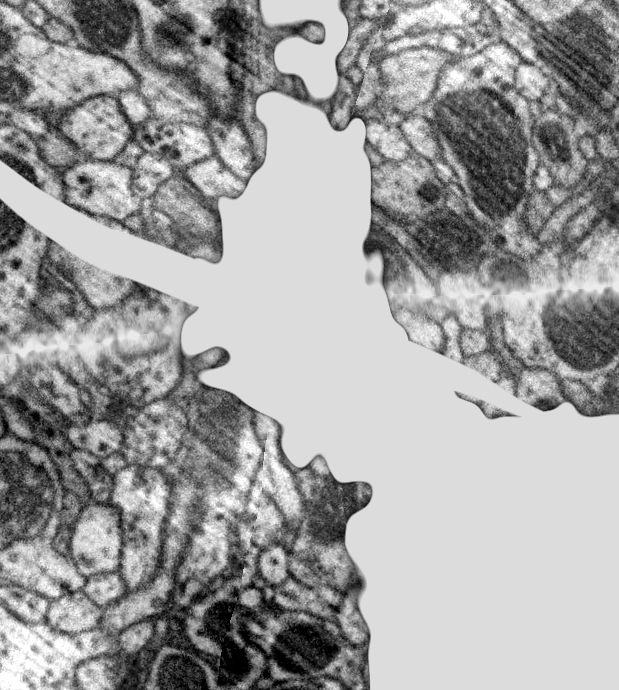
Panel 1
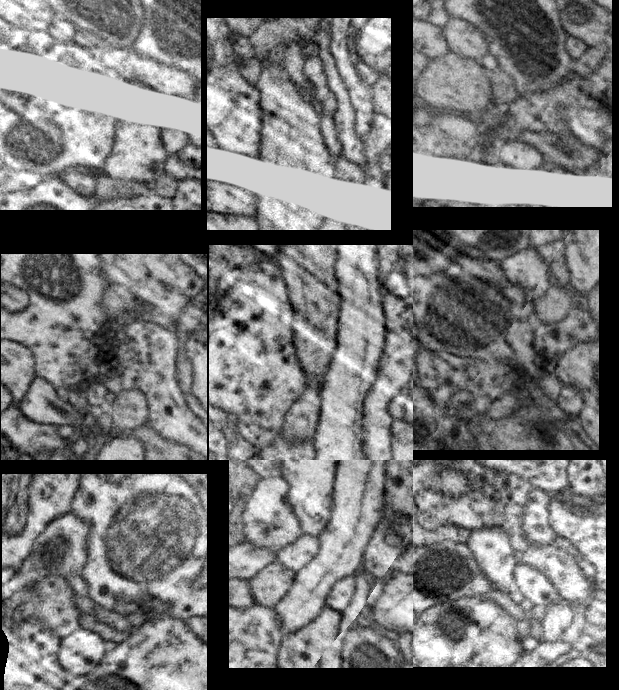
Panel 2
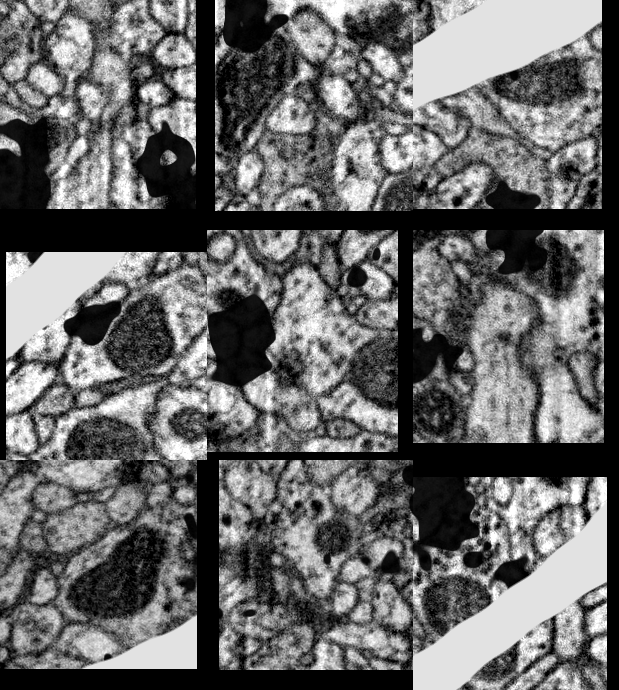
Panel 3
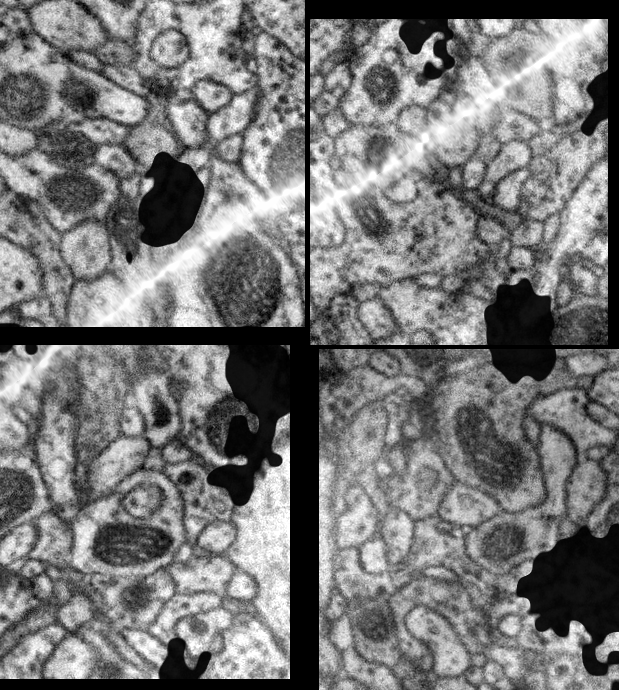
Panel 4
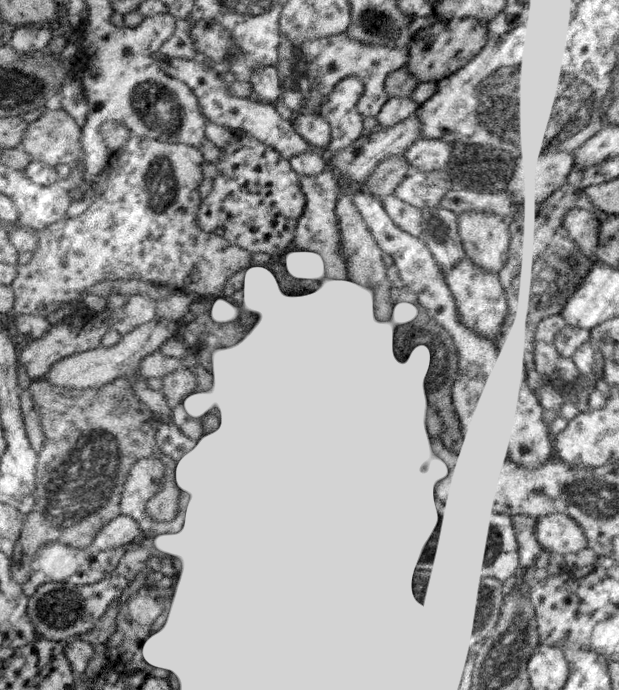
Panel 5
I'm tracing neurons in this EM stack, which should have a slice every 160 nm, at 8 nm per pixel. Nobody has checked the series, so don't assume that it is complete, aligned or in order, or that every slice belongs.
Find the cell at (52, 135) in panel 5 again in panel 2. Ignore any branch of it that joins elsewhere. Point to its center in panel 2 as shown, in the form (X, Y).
(452, 84)

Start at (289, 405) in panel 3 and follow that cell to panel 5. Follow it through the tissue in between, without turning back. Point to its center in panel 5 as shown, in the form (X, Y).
(547, 671)

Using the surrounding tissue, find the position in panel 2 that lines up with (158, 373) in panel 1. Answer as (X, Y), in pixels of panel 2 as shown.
(278, 380)

